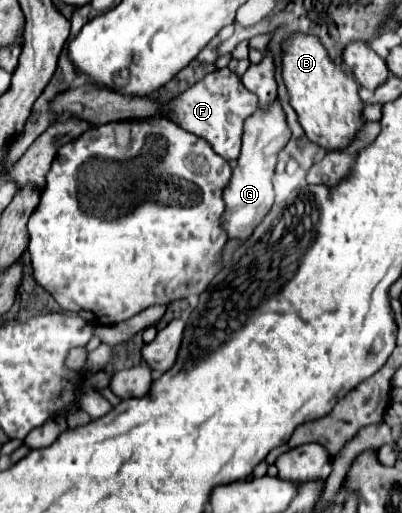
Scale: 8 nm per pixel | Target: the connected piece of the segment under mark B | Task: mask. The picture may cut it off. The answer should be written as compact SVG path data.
M296 34L288 38L282 68L290 104L296 110L306 136L324 150L340 150L340 146L348 146L348 142L352 142L364 126L364 102L358 96L358 84L346 76L342 66L330 60L320 40L310 34Z

